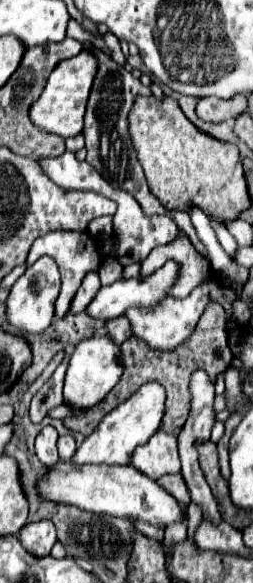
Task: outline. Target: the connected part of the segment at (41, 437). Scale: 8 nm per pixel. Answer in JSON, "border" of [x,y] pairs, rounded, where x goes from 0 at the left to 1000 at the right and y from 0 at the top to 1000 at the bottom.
{"border":[[[186,729],[186,732],[162,736],[162,743],[138,753],[138,777],[146,777],[154,791],[178,801],[202,801],[209,794],[233,791],[233,780],[225,780],[225,739],[217,739],[217,732]]]}

